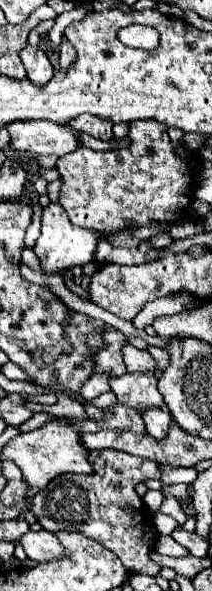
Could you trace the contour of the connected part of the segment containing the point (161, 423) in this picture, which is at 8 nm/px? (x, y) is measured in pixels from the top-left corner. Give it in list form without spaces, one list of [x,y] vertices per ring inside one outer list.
[[[145,411],[143,415],[147,433],[155,439],[165,439],[171,427],[171,415],[167,411]]]

